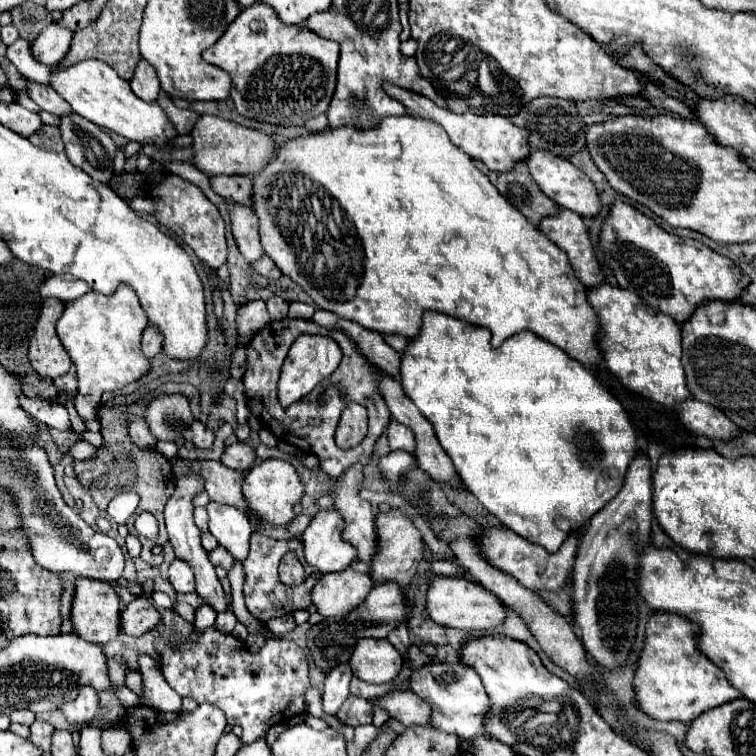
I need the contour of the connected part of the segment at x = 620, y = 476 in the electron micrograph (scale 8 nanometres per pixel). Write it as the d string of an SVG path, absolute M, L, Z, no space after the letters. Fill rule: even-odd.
M425 312L423 328L421 328L419 336L409 340L409 346L403 352L401 382L403 382L403 390L413 400L413 404L433 424L443 450L451 456L455 470L461 476L461 480L465 482L465 486L469 488L469 492L473 492L477 496L477 500L485 506L485 510L491 516L495 516L505 528L527 538L531 544L543 546L547 552L557 552L571 532L581 532L585 528L585 524L597 514L597 510L603 508L607 502L611 502L619 494L619 490L625 482L625 472L627 472L631 460L639 454L635 428L631 426L625 408L615 400L615 396L611 392L607 392L597 382L597 378L591 374L591 370L587 370L581 362L575 362L563 350L541 340L533 332L519 332L515 336L509 336L499 348L493 348L491 332L487 328L467 324L463 320L451 318L441 312Z

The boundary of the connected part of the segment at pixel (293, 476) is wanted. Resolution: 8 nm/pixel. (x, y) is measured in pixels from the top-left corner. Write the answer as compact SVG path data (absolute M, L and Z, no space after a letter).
M271 458L271 460L263 460L261 464L253 466L247 472L247 476L243 480L243 494L245 494L245 500L251 508L251 514L255 518L259 518L263 524L287 526L295 518L293 506L297 502L301 502L301 498L303 498L303 484L299 480L297 470L289 462Z

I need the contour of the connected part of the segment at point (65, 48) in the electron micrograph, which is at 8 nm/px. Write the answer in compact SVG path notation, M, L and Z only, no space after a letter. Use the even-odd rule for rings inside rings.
M51 24L31 44L31 54L35 54L35 58L39 58L39 62L43 62L45 66L59 64L69 52L71 38L73 38L71 30Z

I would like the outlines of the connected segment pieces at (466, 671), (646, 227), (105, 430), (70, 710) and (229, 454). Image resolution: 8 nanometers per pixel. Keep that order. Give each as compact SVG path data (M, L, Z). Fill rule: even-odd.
M461 662L455 664L429 664L411 674L413 692L427 700L433 708L433 728L455 734L461 740L471 740L485 734L485 718L487 710L491 710L491 702L487 692L481 684L479 674L471 670L471 666L463 666Z
M621 200L613 204L603 224L601 246L619 286L639 294L649 306L675 318L677 324L687 322L693 312L709 300L735 302L751 282L729 258L713 252L703 242L661 230L651 218Z
M99 408L99 420L101 420L101 434L105 438L105 448L97 448L99 450L97 458L91 462L89 460L75 462L77 480L81 482L83 488L87 488L91 494L95 494L95 502L99 504L99 508L107 508L107 504L109 504L111 492L107 490L107 486L133 486L137 490L137 494L141 496L141 500L139 500L135 514L127 522L129 532L135 536L137 534L135 518L141 512L151 512L159 522L157 542L163 546L167 542L167 530L165 530L165 522L163 522L163 506L175 490L175 474L171 470L171 462L155 450L141 450L137 444L133 444L129 438L129 432L127 432L127 422L119 410Z
M83 686L79 690L79 696L73 702L67 702L59 708L69 724L73 724L75 728L83 728L85 724L89 724L99 710L99 702L97 702L97 690L91 686Z
M235 442L235 444L231 444L231 446L225 448L225 452L223 452L223 456L221 456L221 462L223 462L227 468L245 472L245 470L249 470L249 468L253 466L255 458L257 458L257 456L255 456L255 450L253 450L249 444L245 444L245 442Z

